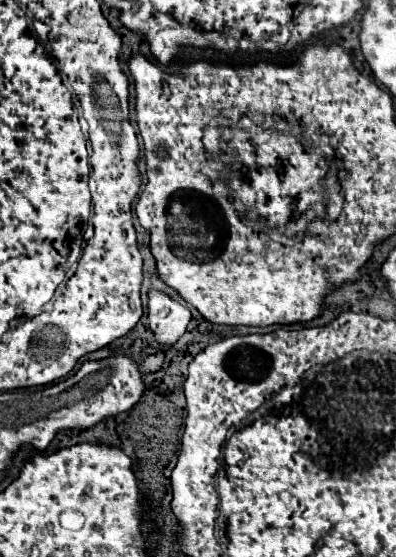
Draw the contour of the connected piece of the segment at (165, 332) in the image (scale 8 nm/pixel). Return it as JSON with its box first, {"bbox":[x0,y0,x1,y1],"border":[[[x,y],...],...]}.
{"bbox":[147,290,191,346],"border":[[[149,290],[147,300],[149,300],[149,326],[157,342],[173,346],[183,336],[191,320],[189,308],[161,290]]]}

